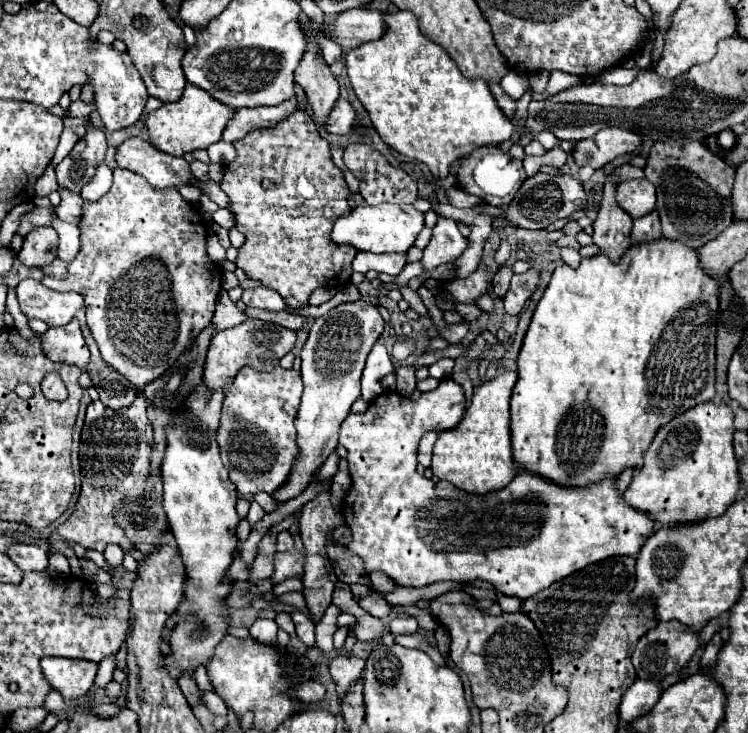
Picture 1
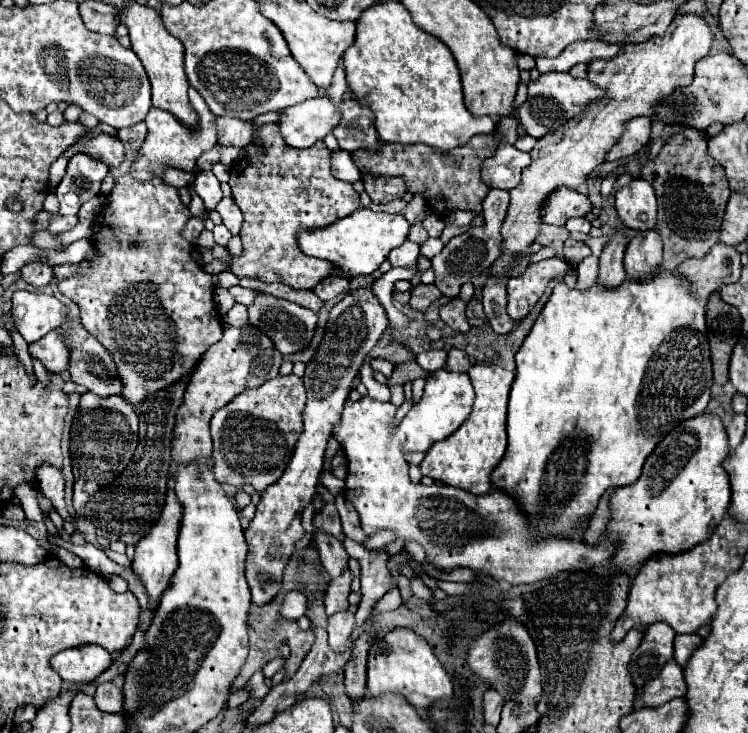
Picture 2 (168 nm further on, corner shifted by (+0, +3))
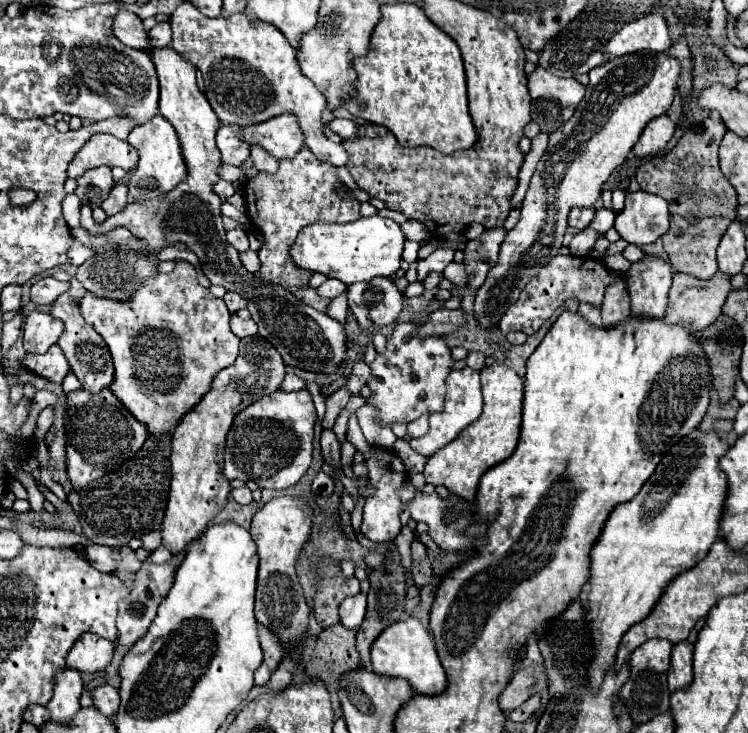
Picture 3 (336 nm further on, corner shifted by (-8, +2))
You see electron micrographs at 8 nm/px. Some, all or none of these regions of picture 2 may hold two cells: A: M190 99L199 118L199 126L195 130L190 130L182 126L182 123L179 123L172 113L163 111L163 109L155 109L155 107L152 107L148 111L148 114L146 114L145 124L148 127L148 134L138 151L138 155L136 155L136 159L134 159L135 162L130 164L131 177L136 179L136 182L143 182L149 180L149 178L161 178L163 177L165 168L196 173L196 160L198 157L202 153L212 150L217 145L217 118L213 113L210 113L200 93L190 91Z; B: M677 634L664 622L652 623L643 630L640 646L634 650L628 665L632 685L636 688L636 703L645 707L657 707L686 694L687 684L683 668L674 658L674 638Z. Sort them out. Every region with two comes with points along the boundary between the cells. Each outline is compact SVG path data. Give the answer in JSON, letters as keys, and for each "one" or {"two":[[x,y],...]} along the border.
{"A":"one","B":{"two":[[673,658],[653,678],[645,683],[638,695]]}}

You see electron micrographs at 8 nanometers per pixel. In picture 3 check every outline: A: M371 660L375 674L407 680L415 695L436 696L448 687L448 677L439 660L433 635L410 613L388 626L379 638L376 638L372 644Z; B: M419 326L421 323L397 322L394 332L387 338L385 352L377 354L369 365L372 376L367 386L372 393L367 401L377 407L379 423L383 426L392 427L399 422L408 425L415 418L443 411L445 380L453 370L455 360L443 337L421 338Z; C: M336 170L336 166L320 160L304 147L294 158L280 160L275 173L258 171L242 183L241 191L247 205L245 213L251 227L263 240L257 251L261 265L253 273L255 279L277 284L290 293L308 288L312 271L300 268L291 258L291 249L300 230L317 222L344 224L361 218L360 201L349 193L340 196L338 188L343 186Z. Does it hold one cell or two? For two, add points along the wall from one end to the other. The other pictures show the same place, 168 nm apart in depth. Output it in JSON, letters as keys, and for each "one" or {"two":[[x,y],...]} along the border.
{"A":"one","B":"one","C":"one"}

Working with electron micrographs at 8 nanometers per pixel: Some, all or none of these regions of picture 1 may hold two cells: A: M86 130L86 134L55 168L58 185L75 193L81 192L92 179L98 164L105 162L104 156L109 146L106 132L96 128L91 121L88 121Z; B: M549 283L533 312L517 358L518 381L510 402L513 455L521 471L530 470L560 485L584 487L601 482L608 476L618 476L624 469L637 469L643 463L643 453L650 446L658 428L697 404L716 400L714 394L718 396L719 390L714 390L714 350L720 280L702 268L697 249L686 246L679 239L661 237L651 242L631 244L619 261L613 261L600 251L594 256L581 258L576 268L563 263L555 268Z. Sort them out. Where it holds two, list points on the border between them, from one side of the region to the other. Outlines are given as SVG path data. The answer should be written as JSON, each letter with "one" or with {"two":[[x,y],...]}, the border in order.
{"A":"one","B":"one"}

